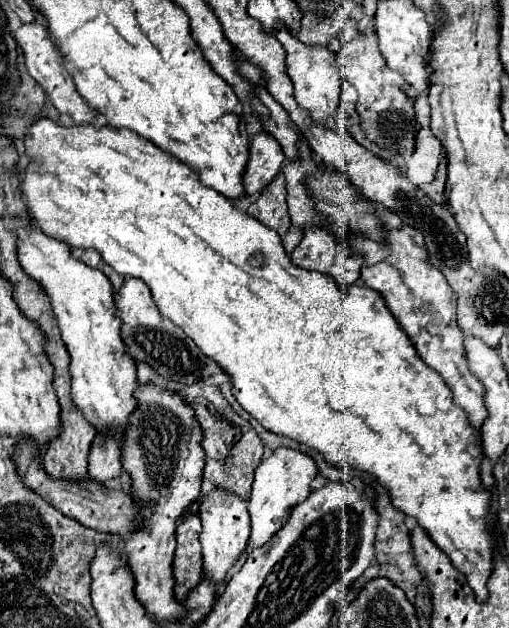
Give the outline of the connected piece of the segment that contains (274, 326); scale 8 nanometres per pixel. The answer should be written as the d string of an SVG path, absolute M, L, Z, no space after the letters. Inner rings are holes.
M47 116L37 118L27 126L25 134L25 158L27 166L19 170L21 178L21 198L25 200L33 220L39 224L39 228L57 240L63 240L69 244L69 248L93 248L101 254L101 258L121 276L133 276L147 282L153 300L159 308L159 312L173 320L177 326L185 330L185 334L217 364L223 366L223 370L233 378L233 394L237 402L263 424L263 428L283 434L289 438L295 438L315 450L319 450L327 462L339 466L339 468L359 468L369 474L373 474L391 494L393 504L403 510L405 514L413 516L419 526L429 534L429 538L451 558L451 564L465 574L467 584L473 588L479 602L487 600L487 578L491 574L491 552L493 552L493 540L487 534L487 512L491 504L491 494L481 486L479 480L479 462L483 458L483 448L479 444L477 434L473 434L473 428L469 428L469 420L463 410L459 410L451 400L451 390L443 382L443 378L429 368L413 348L407 334L399 328L391 312L387 310L383 296L367 286L353 284L340 288L337 282L321 272L309 272L299 270L291 264L289 256L283 250L283 244L279 240L279 234L271 228L265 228L259 220L251 218L245 212L239 212L223 194L207 188L201 184L197 172L193 172L187 164L179 162L171 154L159 150L149 140L143 140L137 132L131 132L127 128L95 128L95 126L63 126Z

